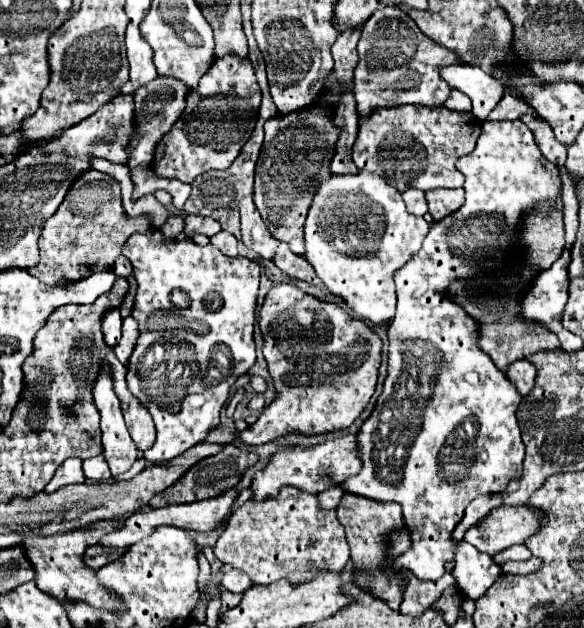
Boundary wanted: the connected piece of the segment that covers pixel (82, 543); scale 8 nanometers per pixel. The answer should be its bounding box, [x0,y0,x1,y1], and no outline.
[21,519,125,611]

